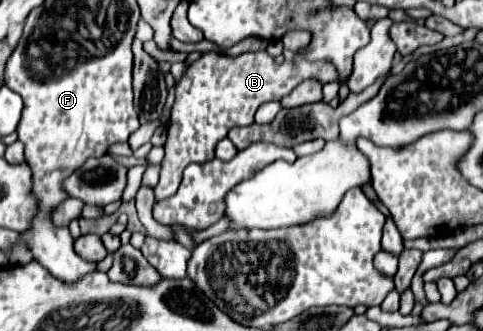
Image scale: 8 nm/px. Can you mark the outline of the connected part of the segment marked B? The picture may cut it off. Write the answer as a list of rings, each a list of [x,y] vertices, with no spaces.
[[[265,50],[245,52],[237,58],[219,56],[215,52],[203,54],[191,66],[187,66],[183,78],[175,86],[175,102],[171,120],[167,124],[165,158],[161,168],[161,180],[155,186],[155,198],[169,198],[181,184],[181,176],[187,164],[207,162],[215,156],[215,146],[235,126],[249,126],[257,108],[271,100],[287,96],[301,80],[317,78],[319,82],[337,80],[337,70],[329,62],[307,62],[297,54],[297,64],[277,64]]]

